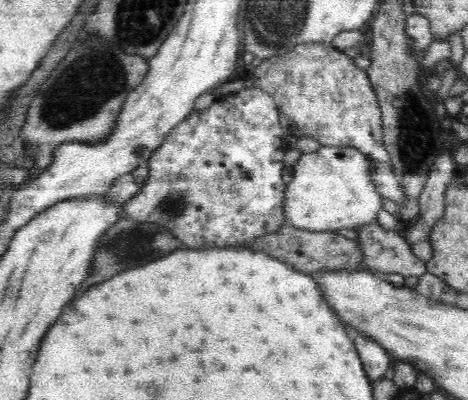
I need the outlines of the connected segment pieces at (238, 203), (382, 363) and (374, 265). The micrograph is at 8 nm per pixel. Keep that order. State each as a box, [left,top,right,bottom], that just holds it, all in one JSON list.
[[122,86,288,248],[354,332,392,382],[356,222,427,276]]

